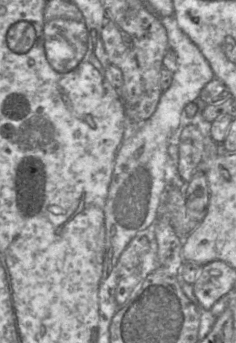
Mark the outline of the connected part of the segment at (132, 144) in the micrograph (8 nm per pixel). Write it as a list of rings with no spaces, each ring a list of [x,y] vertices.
[[[157,16],[166,30],[169,49],[177,55],[178,69],[173,73],[170,87],[163,91],[154,113],[150,118],[138,124],[133,135],[123,139],[116,153],[104,206],[105,253],[98,286],[100,324],[105,325],[112,322],[113,317],[121,307],[115,300],[119,256],[139,232],[149,228],[158,219],[160,198],[166,186],[167,148],[173,134],[180,127],[183,109],[187,104],[199,100],[201,90],[215,78],[204,56],[198,47],[183,33],[175,18],[173,16]]]

